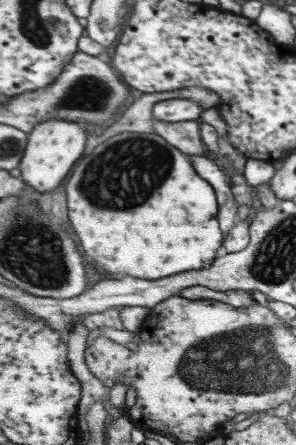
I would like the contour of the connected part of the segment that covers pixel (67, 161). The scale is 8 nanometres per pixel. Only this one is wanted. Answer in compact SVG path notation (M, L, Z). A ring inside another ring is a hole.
M53 118L37 123L35 129L29 133L29 144L19 166L23 172L23 178L39 192L55 190L65 180L65 176L71 172L75 162L82 158L90 132L90 127L81 124L81 121Z

